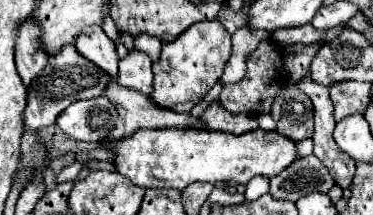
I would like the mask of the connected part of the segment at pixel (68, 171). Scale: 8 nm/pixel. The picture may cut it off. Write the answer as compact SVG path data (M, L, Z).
M75 162L75 164L71 164L71 166L67 166L65 170L61 170L59 172L59 176L55 178L55 182L59 184L59 182L65 182L65 180L75 180L77 178L77 174L83 170L83 162Z

